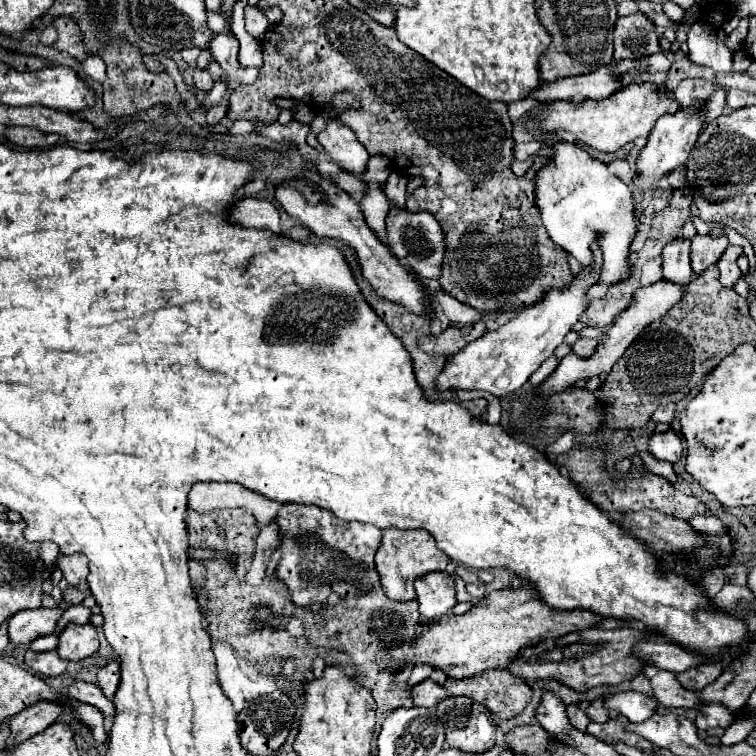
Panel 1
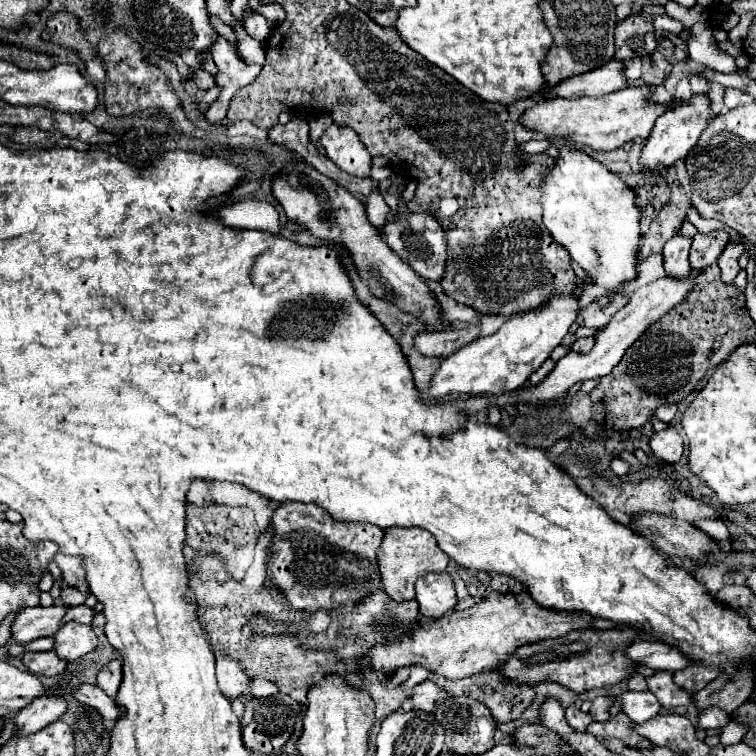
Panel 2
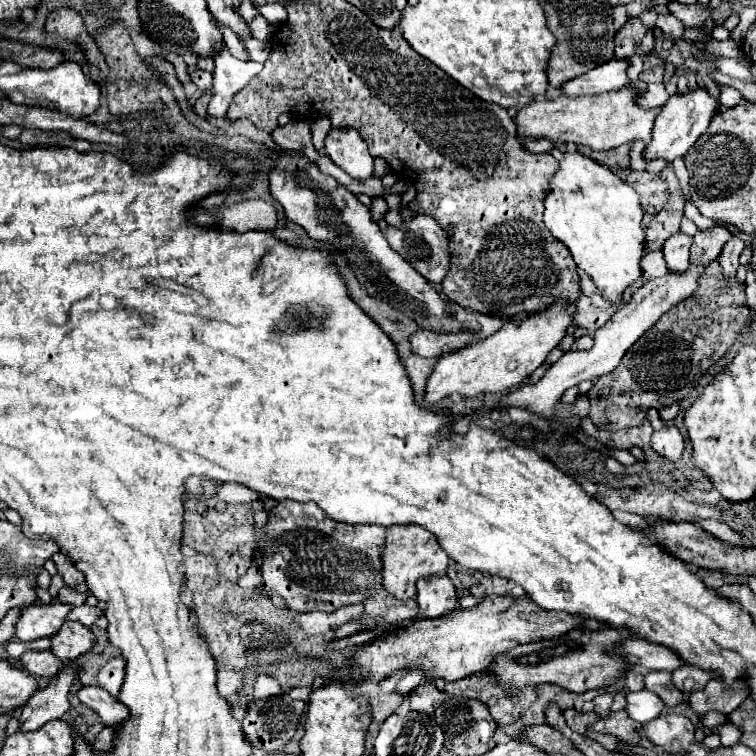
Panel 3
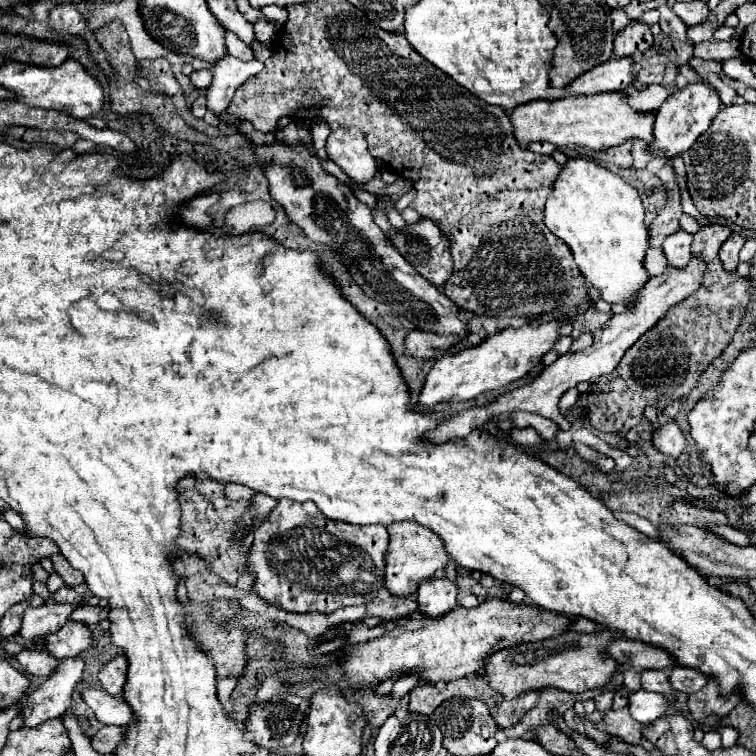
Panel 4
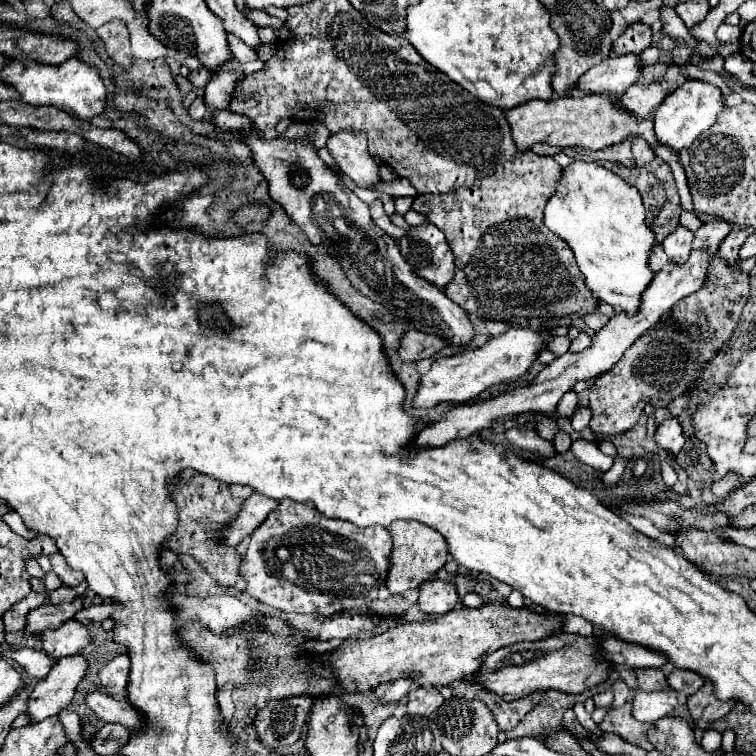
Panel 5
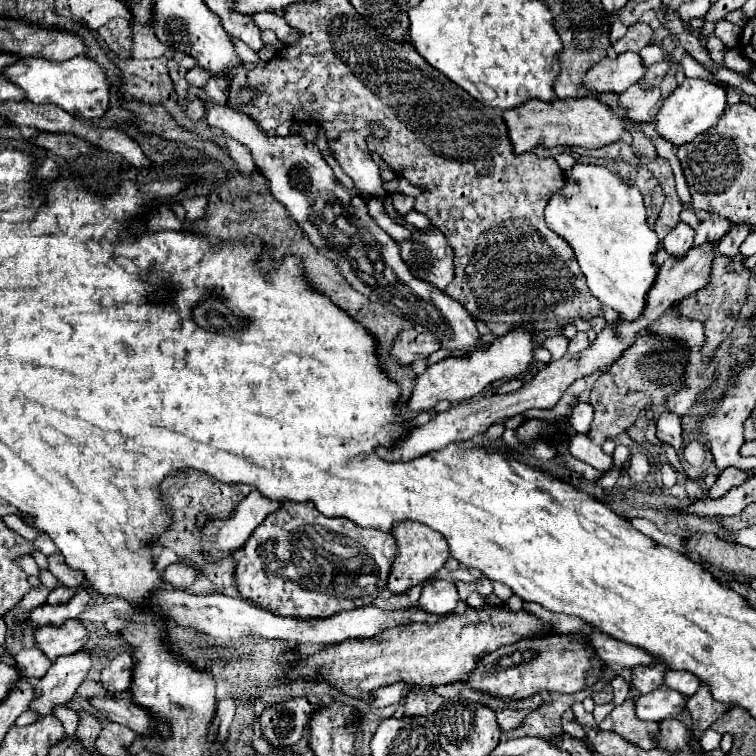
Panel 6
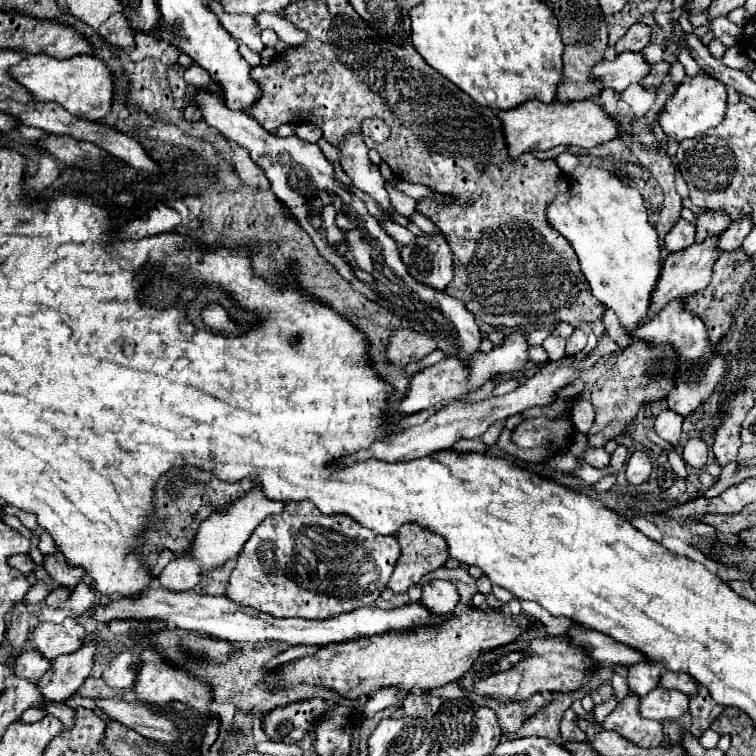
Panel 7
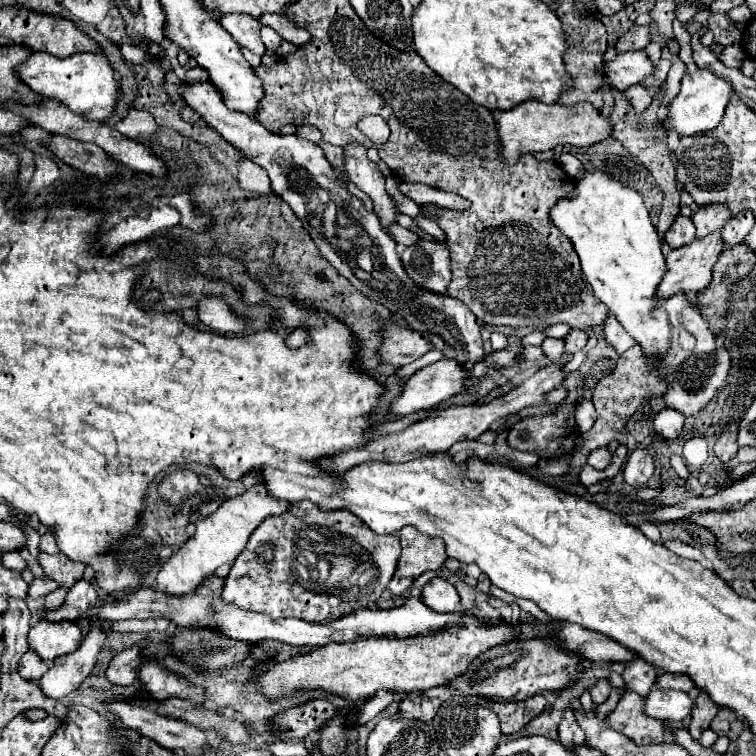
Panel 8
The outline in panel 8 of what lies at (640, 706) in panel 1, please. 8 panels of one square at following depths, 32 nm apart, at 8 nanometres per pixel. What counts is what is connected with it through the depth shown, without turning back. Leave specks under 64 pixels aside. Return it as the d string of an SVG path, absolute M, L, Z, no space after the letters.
M654 688L644 698L644 712L656 720L668 720L668 722L680 722L684 720L692 710L692 698L678 690L658 690Z

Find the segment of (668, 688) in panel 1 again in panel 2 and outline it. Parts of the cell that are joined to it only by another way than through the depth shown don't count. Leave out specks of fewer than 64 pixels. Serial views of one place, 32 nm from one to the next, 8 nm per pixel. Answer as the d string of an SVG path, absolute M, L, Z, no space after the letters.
M656 672L654 676L648 678L648 688L660 700L660 704L664 708L690 706L692 704L694 694L676 686L676 682L672 680L672 672Z

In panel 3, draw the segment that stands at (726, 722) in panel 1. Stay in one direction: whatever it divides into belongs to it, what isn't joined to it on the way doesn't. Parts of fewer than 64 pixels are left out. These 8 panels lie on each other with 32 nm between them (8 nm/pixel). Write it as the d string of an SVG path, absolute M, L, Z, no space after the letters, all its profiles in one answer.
M706 712L702 718L700 718L700 722L702 722L702 726L704 728L718 728L718 726L722 726L722 724L726 724L726 714L722 714L722 712Z

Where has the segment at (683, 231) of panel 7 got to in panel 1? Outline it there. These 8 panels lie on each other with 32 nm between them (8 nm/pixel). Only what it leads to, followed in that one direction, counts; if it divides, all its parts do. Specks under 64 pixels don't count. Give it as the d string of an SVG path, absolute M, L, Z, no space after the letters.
M672 240L662 250L662 278L674 284L688 284L692 278L690 268L690 240Z

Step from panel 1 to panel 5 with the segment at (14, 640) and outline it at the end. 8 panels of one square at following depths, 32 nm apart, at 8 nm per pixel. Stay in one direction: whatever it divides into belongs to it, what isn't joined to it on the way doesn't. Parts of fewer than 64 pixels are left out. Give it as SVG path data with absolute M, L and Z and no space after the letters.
M76 598L74 602L70 604L62 604L62 606L56 606L56 604L42 604L34 610L28 610L26 614L26 626L24 626L24 634L32 634L32 636L38 636L40 632L44 630L54 630L54 628L60 628L60 624L64 624L66 620L72 620L72 616L84 606L82 604L82 598Z

